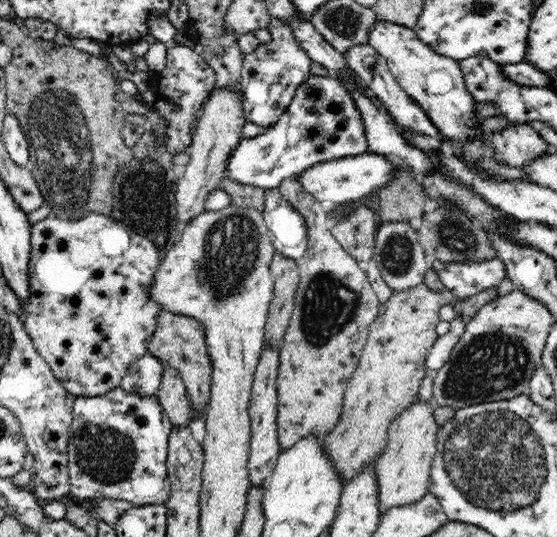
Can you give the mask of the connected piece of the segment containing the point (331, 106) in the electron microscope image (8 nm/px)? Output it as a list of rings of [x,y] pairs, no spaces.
[[[310,75],[306,83],[303,83],[301,87],[296,87],[296,93],[294,93],[288,109],[280,115],[280,119],[277,119],[272,127],[266,128],[262,135],[255,138],[241,138],[228,157],[225,171],[227,176],[236,183],[252,185],[265,190],[278,188],[286,178],[301,174],[314,164],[348,158],[364,154],[366,151],[369,149],[365,122],[355,106],[351,93],[330,75]]]

